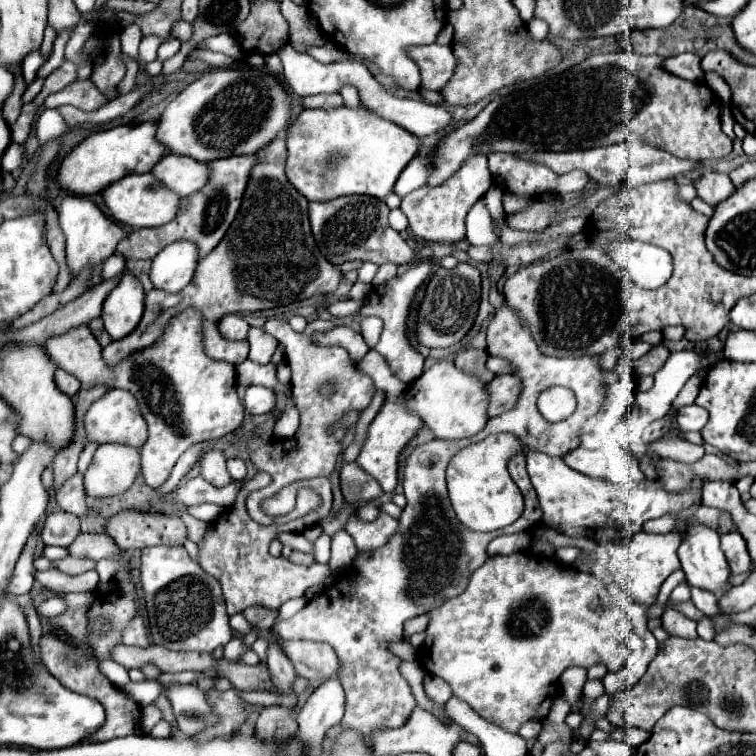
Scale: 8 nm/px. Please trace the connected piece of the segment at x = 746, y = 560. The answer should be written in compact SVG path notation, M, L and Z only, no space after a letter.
M732 531L732 533L722 535L720 541L722 541L722 551L726 555L730 573L732 575L746 573L750 567L750 555L746 551L746 541L742 539L742 535L738 531Z

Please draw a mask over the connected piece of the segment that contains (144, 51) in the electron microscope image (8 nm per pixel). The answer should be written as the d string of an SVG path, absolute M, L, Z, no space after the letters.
M144 37L142 43L140 43L140 49L138 49L138 55L140 55L140 69L138 73L144 73L144 65L154 61L156 55L158 55L158 47L164 39L160 37Z

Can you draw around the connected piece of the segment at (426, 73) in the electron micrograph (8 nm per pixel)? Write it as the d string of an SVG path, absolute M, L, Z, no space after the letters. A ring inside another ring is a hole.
M438 43L426 47L412 47L410 57L420 67L422 89L432 89L432 91L440 91L458 65L452 47L438 45Z

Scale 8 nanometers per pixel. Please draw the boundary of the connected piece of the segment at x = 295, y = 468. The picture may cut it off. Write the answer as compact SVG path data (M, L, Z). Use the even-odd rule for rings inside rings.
M280 319L266 321L266 333L276 337L286 347L286 361L292 369L292 385L294 385L296 407L300 411L300 427L298 427L296 435L290 439L274 437L268 441L262 441L262 439L248 440L247 452L251 462L258 467L258 471L268 471L274 477L272 485L253 492L247 500L248 513L259 524L282 525L304 516L281 515L272 517L263 514L260 503L264 499L276 495L280 489L284 489L286 485L290 485L294 481L310 479L310 477L328 477L334 471L336 457L340 453L340 443L336 441L328 428L339 422L340 417L346 411L364 411L374 397L376 387L374 387L372 379L356 371L356 365L352 365L348 351L344 347L336 347L336 345L322 347L322 345L312 341L310 335L326 333L334 327L336 327L336 323L318 319L318 321L308 323L304 333L296 333L296 331L292 331L292 327L286 321L280 321ZM326 381L334 381L340 385L342 391L350 391L350 393L334 393L332 397L324 399L318 395L318 387L324 385Z

